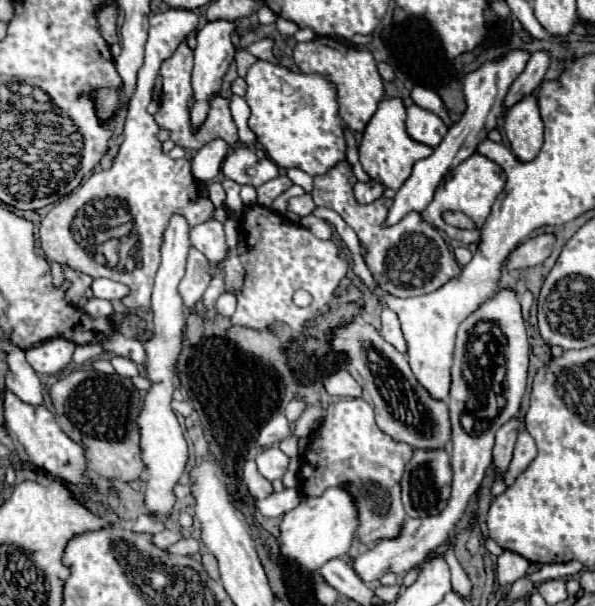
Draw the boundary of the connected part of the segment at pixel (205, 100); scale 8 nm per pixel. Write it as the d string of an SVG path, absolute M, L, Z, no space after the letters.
M213 21L213 23L207 23L203 29L199 29L197 33L197 49L195 49L195 67L193 67L193 107L191 107L191 127L193 127L193 133L197 133L205 119L207 119L207 113L209 113L209 107L211 107L211 99L215 95L219 95L221 91L221 83L223 83L223 77L233 61L233 55L235 55L235 49L233 49L233 43L231 43L231 33L235 31L235 23L233 21Z

